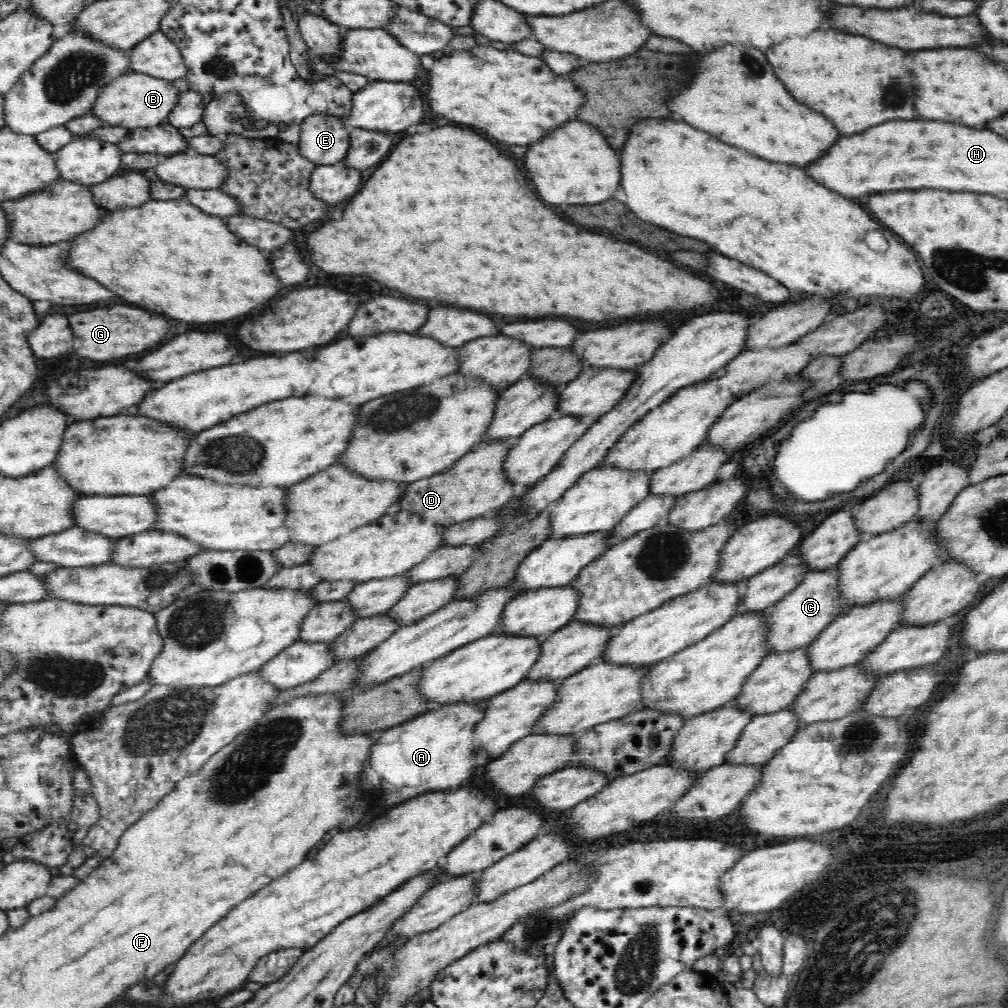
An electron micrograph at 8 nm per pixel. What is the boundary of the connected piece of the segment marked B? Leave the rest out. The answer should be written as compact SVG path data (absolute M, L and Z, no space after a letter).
M139 72L126 73L104 90L92 111L111 126L121 126L130 130L150 129L160 126L166 118L172 116L181 104L182 93L174 86L174 80L156 78Z

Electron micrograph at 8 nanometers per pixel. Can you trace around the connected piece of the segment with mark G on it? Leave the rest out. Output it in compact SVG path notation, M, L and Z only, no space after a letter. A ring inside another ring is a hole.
M112 306L112 308L98 308L92 312L78 312L68 316L68 322L74 332L74 348L82 358L88 360L112 360L126 354L136 354L142 350L152 348L154 344L162 342L168 332L168 322L154 312L146 312L140 308L130 306ZM118 316L128 316L128 326L124 328L118 322Z

